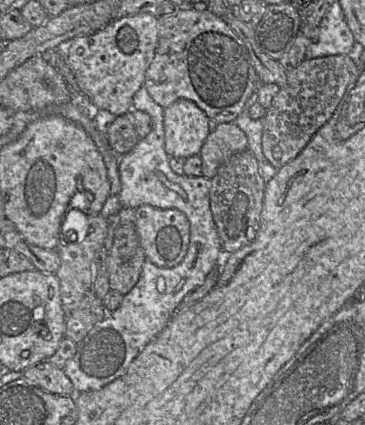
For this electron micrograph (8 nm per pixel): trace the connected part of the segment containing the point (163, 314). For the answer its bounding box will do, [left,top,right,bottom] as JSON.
[62,85,222,393]

